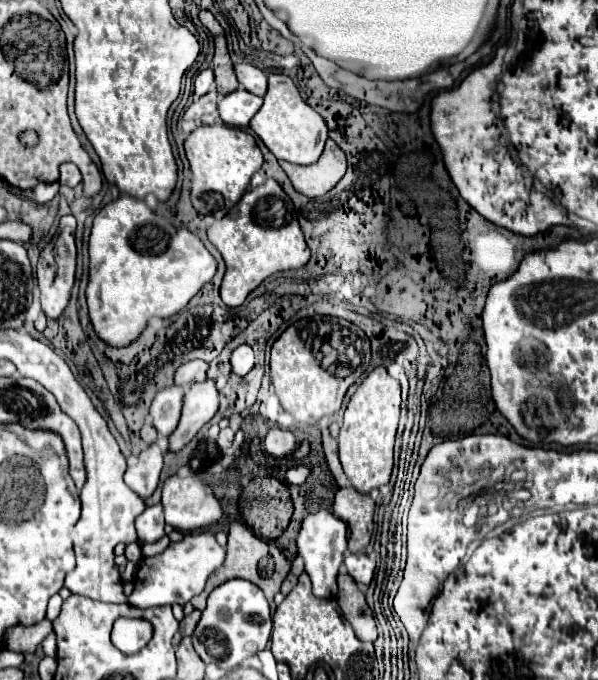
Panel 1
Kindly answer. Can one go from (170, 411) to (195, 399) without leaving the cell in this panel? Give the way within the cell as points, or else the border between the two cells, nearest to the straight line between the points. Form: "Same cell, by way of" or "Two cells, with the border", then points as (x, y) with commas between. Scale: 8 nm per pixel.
Two cells, with the border (165, 441), (176, 429), (180, 421), (186, 391)

